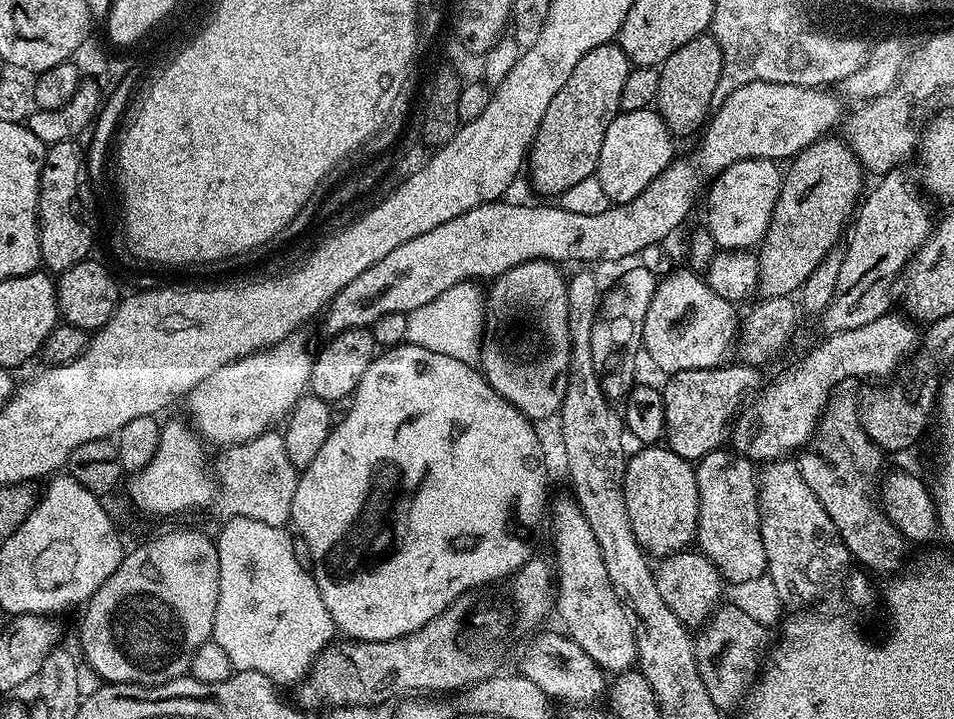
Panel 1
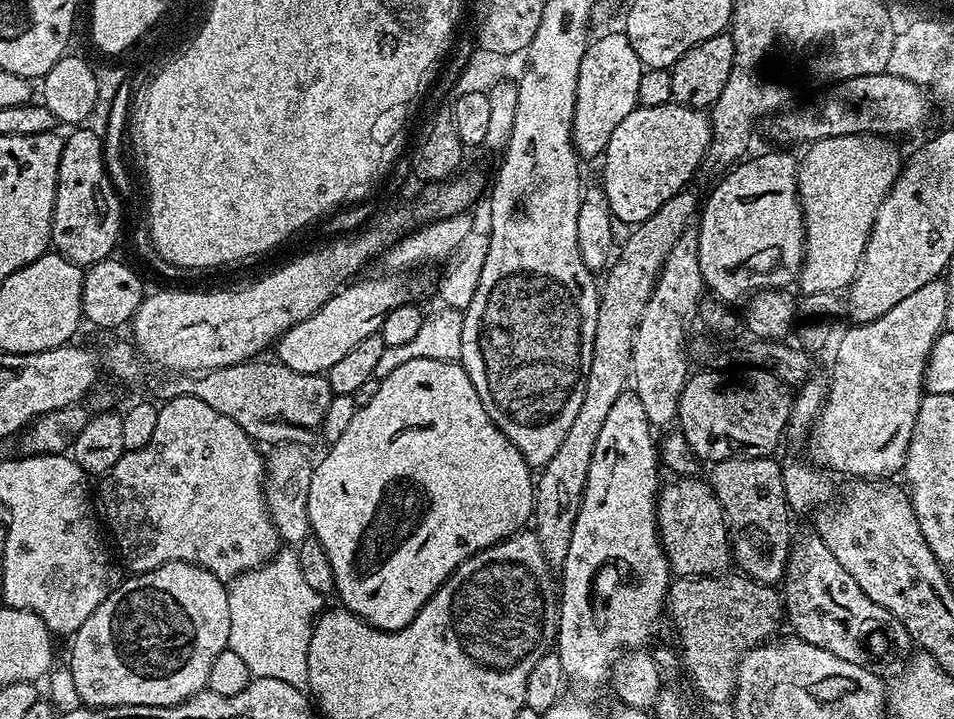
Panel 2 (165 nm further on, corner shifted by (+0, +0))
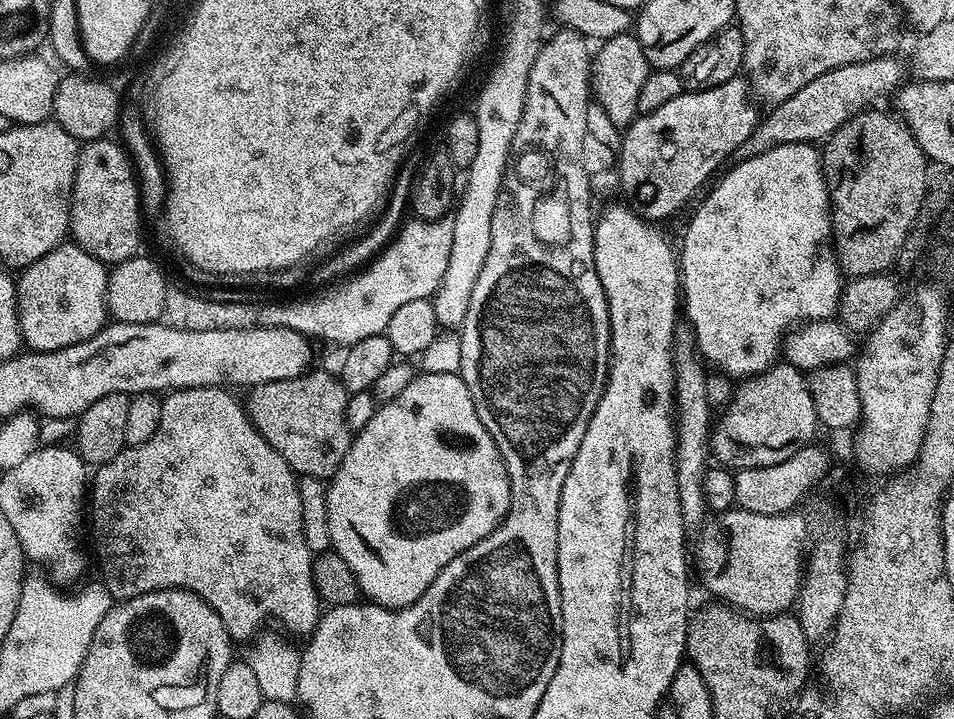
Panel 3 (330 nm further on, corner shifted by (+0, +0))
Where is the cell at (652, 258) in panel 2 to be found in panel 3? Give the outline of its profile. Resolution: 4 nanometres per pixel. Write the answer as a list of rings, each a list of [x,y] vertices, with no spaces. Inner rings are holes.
[[[895,55],[879,56],[866,62],[838,66],[834,70],[826,70],[826,74],[818,74],[814,82],[806,82],[798,94],[790,94],[790,98],[779,101],[768,117],[761,119],[756,128],[738,146],[735,154],[737,161],[749,160],[758,154],[766,154],[774,146],[783,144],[811,144],[823,142],[831,136],[838,126],[842,126],[850,118],[860,112],[871,109],[875,100],[897,91],[905,83],[904,68],[896,61]]]

